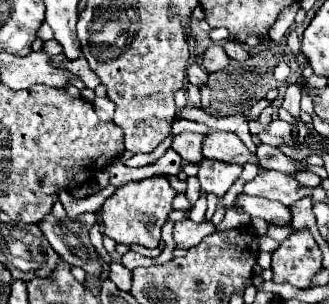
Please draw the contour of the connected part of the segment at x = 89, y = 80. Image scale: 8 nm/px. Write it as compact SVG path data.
M82 53L78 59L69 62L57 62L57 55L50 56L50 61L54 67L63 67L77 75L89 89L94 90L100 84L99 78L90 69Z

